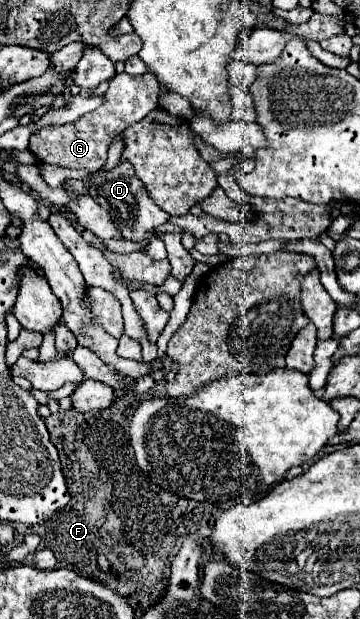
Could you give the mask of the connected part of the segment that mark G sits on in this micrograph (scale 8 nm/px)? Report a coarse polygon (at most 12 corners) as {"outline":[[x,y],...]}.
{"outline":[[120,73],[98,109],[44,125],[42,163],[100,171],[110,141],[158,107],[152,73]]}

